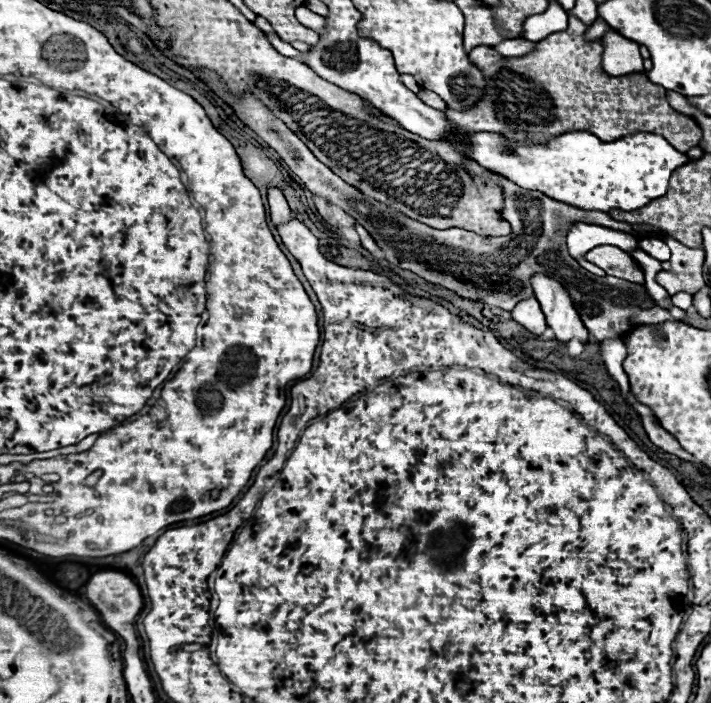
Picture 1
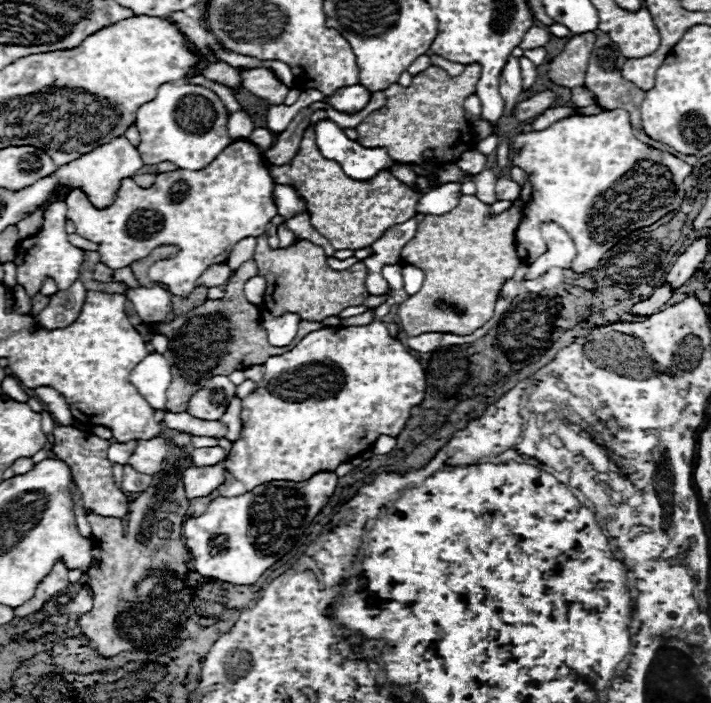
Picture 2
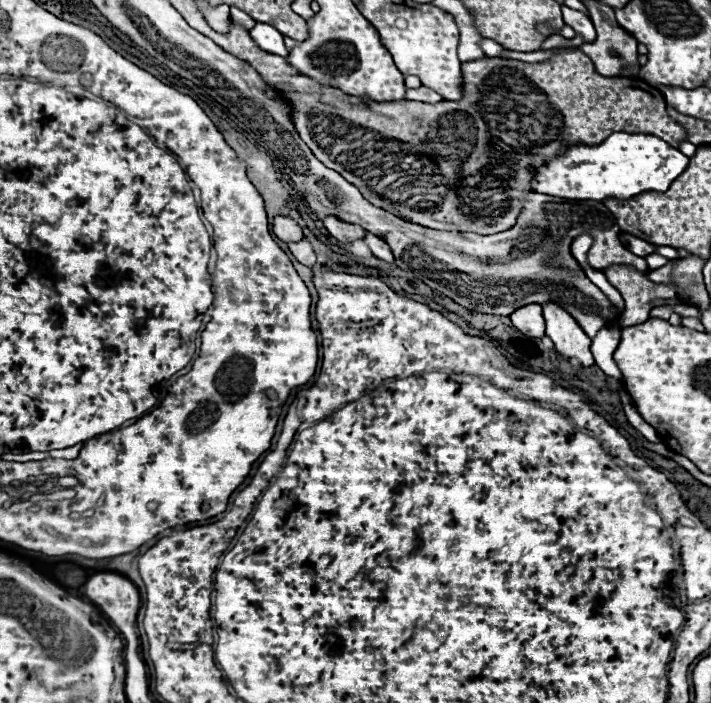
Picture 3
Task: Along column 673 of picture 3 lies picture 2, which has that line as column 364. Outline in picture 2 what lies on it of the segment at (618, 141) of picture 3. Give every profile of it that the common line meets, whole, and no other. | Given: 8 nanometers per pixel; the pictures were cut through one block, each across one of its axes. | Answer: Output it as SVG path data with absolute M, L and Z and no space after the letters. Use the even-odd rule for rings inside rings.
M332 120L318 122L316 144L322 156L338 162L352 180L372 180L380 170L388 170L392 166L392 158L386 148L364 148L350 140Z

